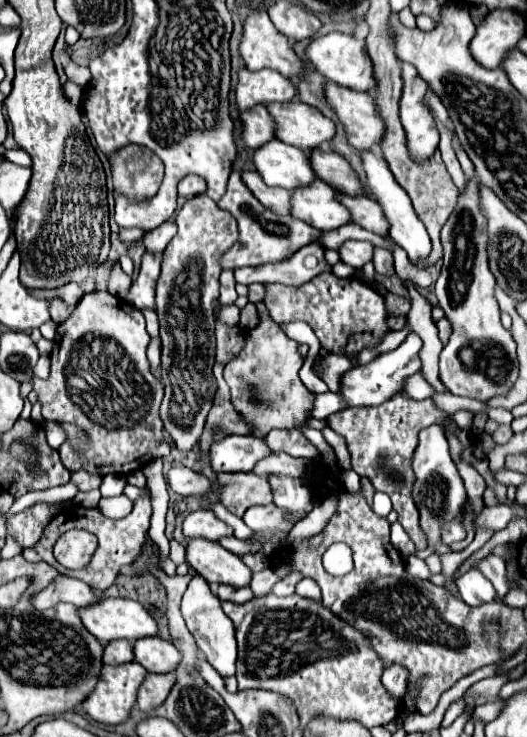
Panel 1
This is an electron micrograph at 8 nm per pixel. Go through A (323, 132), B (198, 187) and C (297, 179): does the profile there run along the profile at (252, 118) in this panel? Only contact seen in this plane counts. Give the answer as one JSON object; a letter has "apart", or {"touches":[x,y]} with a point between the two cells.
{"A":{"touches":[273,117]},"B":"apart","C":{"touches":[264,144]}}

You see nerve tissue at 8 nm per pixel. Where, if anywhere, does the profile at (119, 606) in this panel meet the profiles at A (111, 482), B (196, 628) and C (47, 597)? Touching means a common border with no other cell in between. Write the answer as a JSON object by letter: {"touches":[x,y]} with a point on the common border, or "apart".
{"A":"apart","B":"apart","C":{"touches":[90,605]}}

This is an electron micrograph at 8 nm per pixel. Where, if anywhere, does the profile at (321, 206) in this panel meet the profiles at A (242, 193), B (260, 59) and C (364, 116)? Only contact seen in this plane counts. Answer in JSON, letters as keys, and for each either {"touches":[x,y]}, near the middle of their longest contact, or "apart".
{"A":{"touches":[307,223]},"B":"apart","C":"apart"}

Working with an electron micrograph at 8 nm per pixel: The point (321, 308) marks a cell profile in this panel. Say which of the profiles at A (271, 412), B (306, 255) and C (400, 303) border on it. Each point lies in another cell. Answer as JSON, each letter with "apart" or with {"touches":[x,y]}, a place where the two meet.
{"A":{"touches":[269,314]},"B":{"touches":[299,284]},"C":{"touches":[385,306]}}

